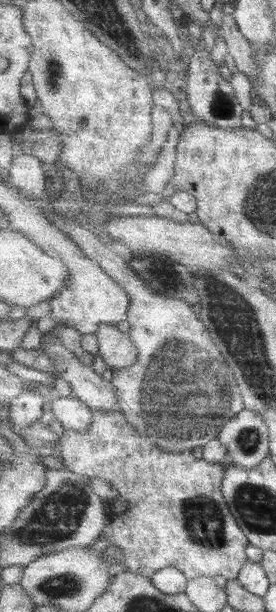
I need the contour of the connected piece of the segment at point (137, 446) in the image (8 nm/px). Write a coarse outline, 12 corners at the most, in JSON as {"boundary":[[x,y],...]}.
{"boundary":[[118,409],[65,430],[108,481],[113,562],[237,579],[250,540],[225,467],[169,452]]}

